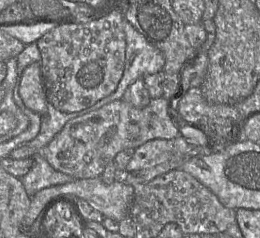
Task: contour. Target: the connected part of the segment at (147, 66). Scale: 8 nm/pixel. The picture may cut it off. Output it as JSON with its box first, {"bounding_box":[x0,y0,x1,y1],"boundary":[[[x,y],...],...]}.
{"bounding_box":[81,19,165,115],"boundary":[[[126,19],[124,20],[124,32],[126,36],[125,69],[116,90],[82,110],[81,115],[95,111],[110,102],[121,100],[125,90],[137,79],[163,70],[165,65],[163,53],[150,44]]]}

